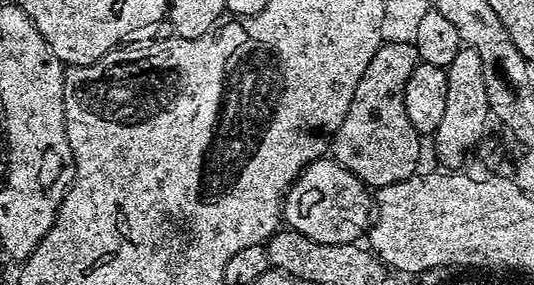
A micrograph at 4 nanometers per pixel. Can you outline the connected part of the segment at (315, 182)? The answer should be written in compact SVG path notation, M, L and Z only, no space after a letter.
M324 157L309 164L295 179L295 184L287 191L283 201L283 218L286 226L323 243L355 243L364 238L365 232L373 222L373 195L367 184L363 183L349 169L345 169L334 158Z

